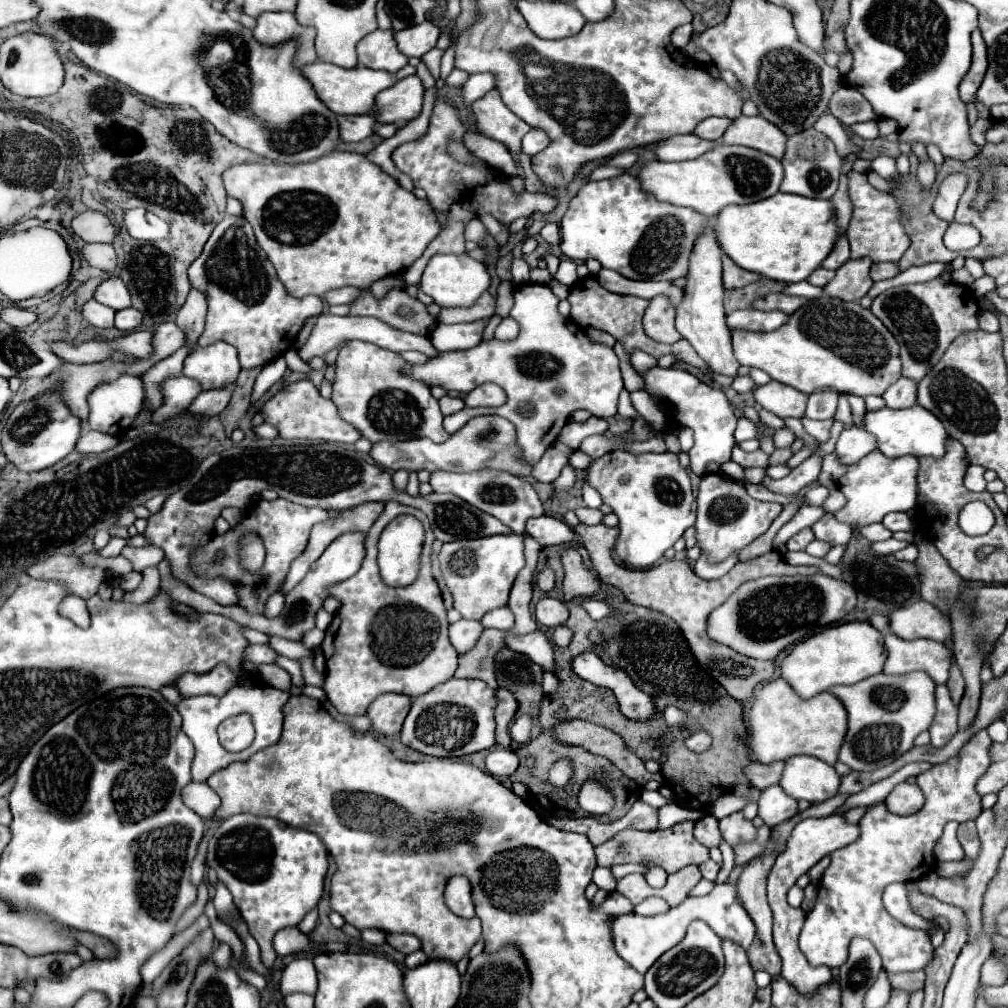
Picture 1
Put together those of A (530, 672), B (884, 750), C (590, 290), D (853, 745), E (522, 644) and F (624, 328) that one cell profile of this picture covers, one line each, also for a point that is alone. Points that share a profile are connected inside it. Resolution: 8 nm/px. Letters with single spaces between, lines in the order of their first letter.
A
B D
C F
E

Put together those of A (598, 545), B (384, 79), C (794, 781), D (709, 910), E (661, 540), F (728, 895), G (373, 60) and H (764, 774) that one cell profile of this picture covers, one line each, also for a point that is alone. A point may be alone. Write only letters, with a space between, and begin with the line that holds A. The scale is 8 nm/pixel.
A
B
C
D F
E
G
H

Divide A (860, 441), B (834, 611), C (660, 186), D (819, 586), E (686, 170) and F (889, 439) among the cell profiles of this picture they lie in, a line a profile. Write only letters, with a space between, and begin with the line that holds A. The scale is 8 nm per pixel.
A
B D
C E
F

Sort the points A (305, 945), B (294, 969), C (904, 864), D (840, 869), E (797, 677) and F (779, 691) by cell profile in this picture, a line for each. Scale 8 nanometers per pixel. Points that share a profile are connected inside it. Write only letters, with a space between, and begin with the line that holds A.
A
B
C D
E
F

